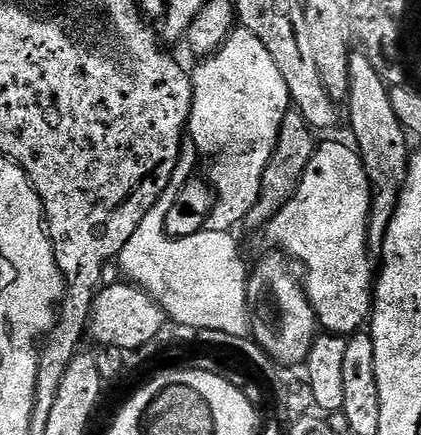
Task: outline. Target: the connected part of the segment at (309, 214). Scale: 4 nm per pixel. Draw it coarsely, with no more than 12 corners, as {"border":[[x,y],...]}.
{"border":[[316,144],[265,226],[299,253],[326,332],[373,304],[371,189],[358,152]]}

